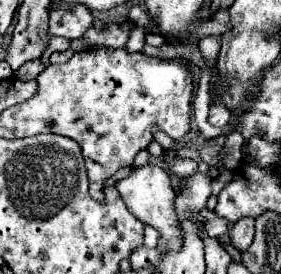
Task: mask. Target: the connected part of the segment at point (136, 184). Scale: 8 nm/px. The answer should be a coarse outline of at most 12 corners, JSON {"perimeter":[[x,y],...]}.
{"perimeter":[[155,164],[115,182],[133,216],[175,244],[173,184]]}

